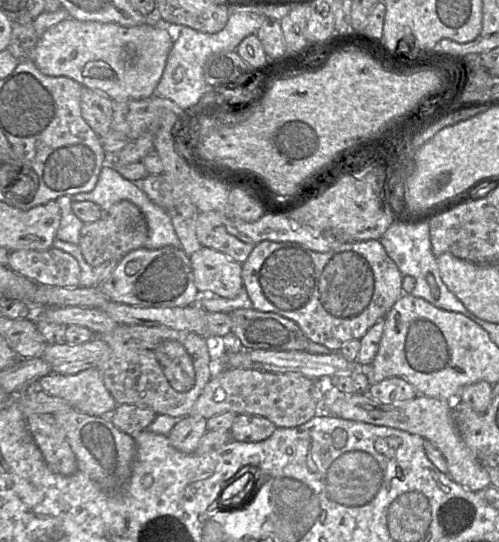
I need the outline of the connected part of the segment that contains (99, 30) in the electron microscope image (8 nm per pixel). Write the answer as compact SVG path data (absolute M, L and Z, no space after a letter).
M69 17L46 30L38 39L33 61L43 74L69 77L82 86L103 91L112 101L139 100L154 93L163 74L174 35L174 29L161 22L122 26L116 23L83 22Z

